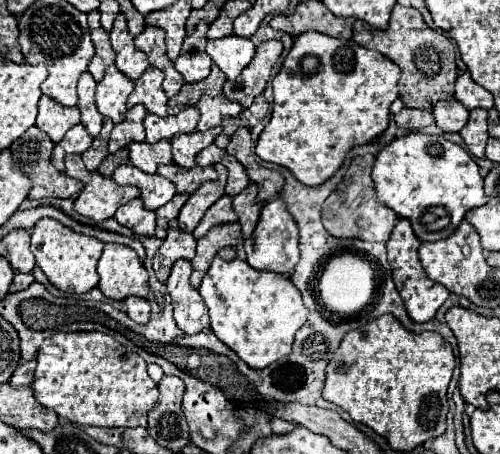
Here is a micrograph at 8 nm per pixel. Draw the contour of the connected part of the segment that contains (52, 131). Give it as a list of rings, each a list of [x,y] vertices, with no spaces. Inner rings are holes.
[[[50,96],[40,98],[36,126],[40,130],[44,130],[52,142],[60,142],[62,136],[66,134],[66,130],[70,130],[78,122],[80,122],[80,110],[76,106],[66,108],[62,104],[58,104],[56,100],[52,100]]]

